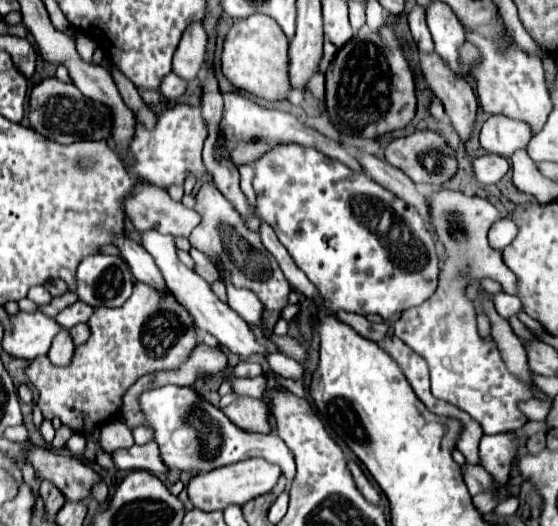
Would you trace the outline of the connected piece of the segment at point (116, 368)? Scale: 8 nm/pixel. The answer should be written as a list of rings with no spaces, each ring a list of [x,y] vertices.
[[[136,282],[134,284],[134,292],[128,298],[126,306],[122,308],[114,308],[114,310],[106,310],[106,306],[100,306],[94,310],[92,318],[90,318],[90,330],[92,336],[86,344],[78,346],[72,358],[70,366],[52,366],[50,360],[46,356],[32,360],[32,364],[26,368],[26,376],[30,380],[30,384],[38,390],[36,392],[36,402],[44,414],[44,418],[52,420],[54,416],[58,416],[64,424],[68,424],[72,430],[82,432],[88,426],[102,426],[100,422],[108,422],[112,416],[118,414],[118,402],[122,398],[122,394],[146,372],[154,372],[154,370],[162,370],[162,368],[174,368],[180,366],[190,350],[196,346],[198,342],[198,330],[196,330],[196,322],[190,316],[190,312],[176,300],[176,296],[168,290],[168,294],[160,294],[154,286],[144,284],[144,282]]]

